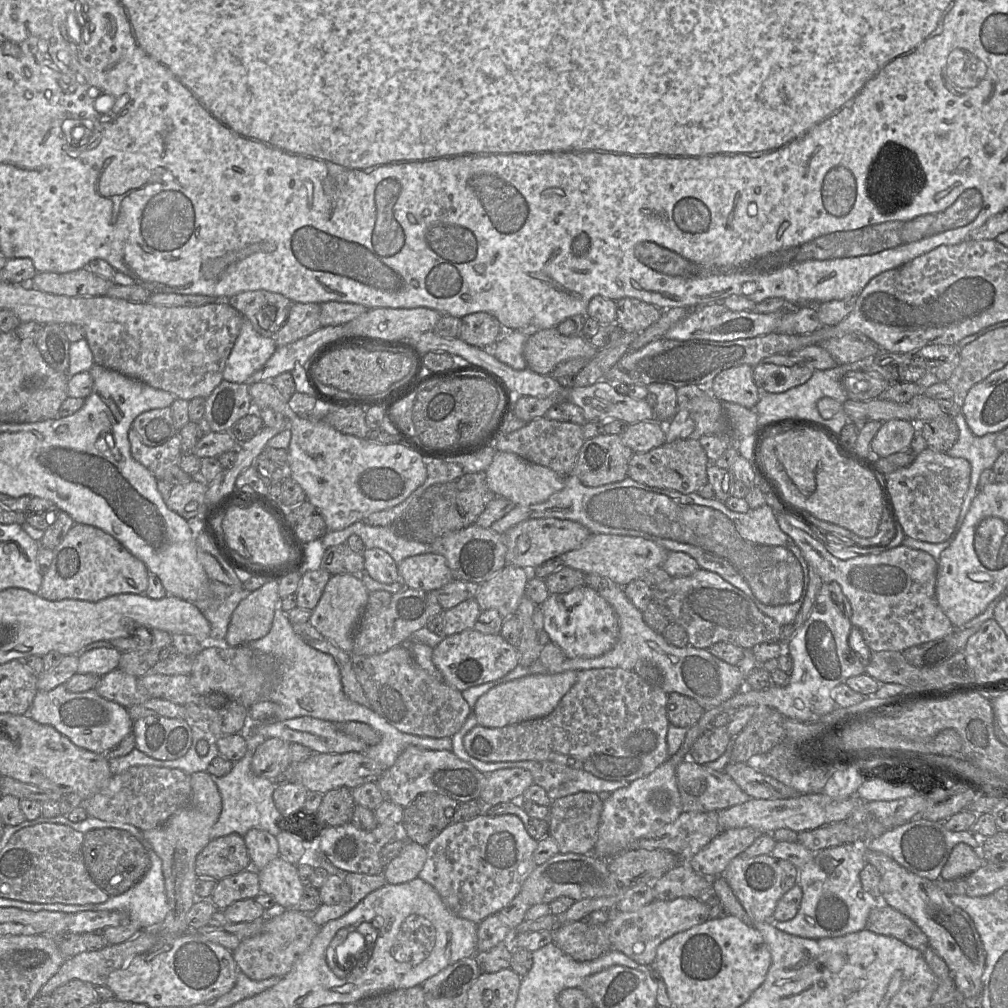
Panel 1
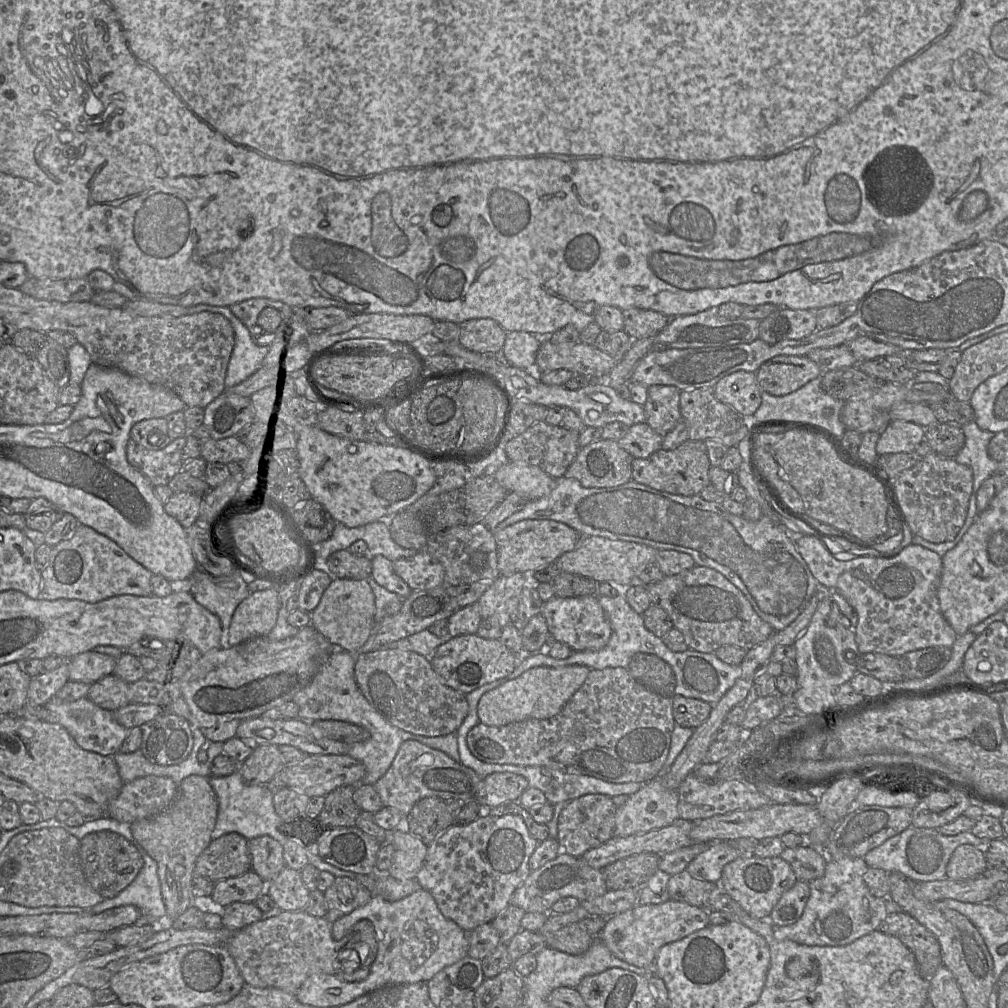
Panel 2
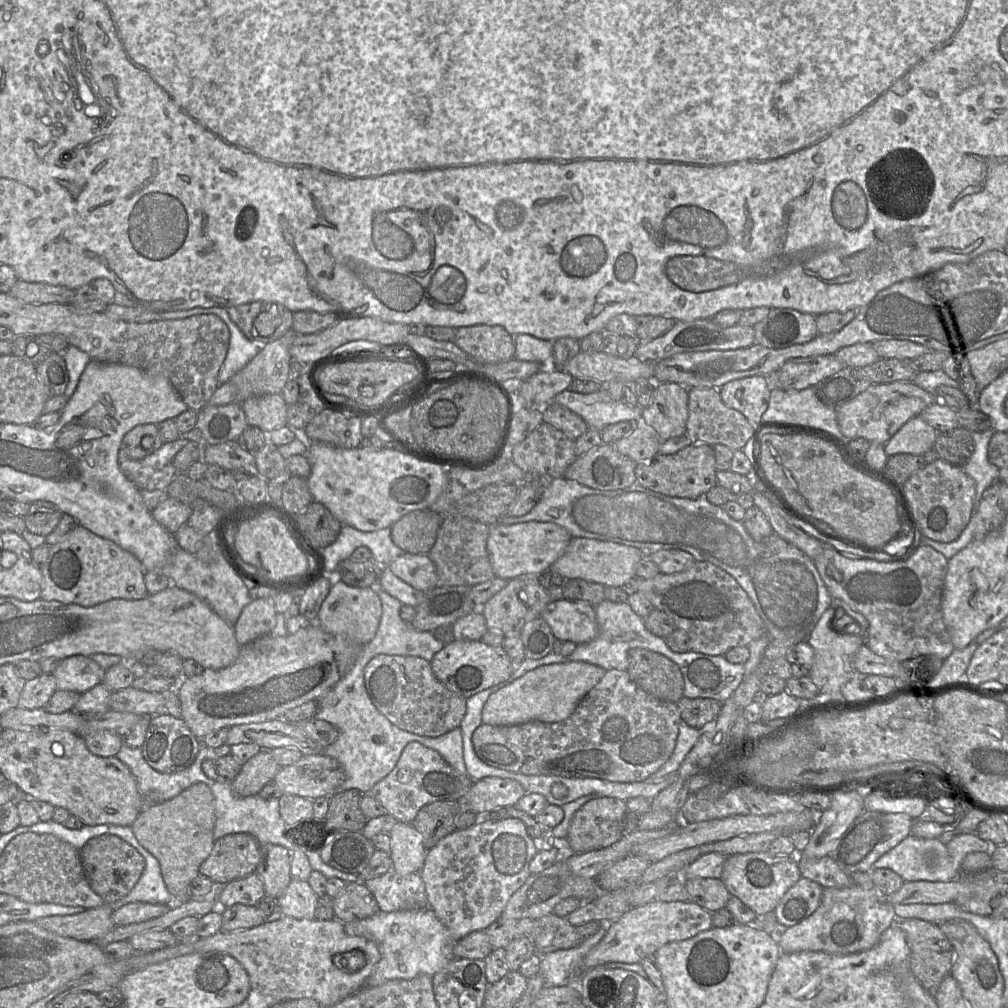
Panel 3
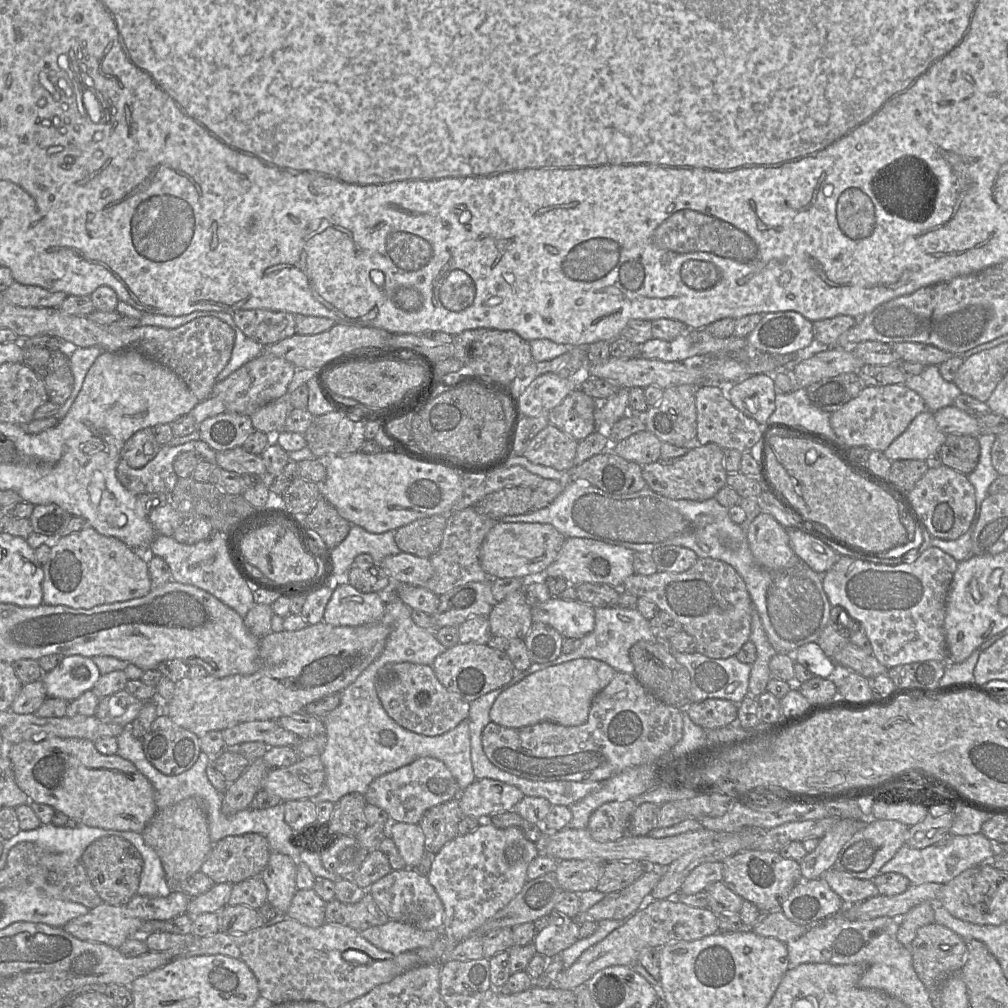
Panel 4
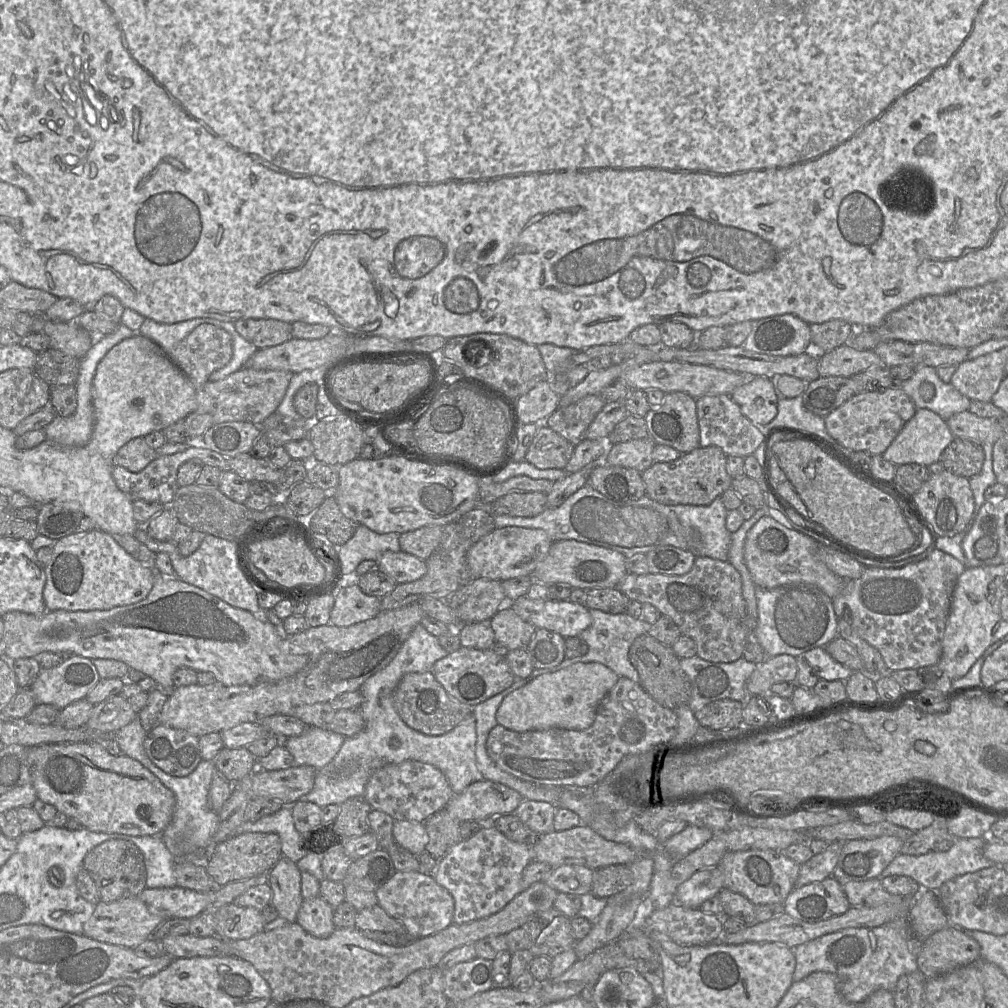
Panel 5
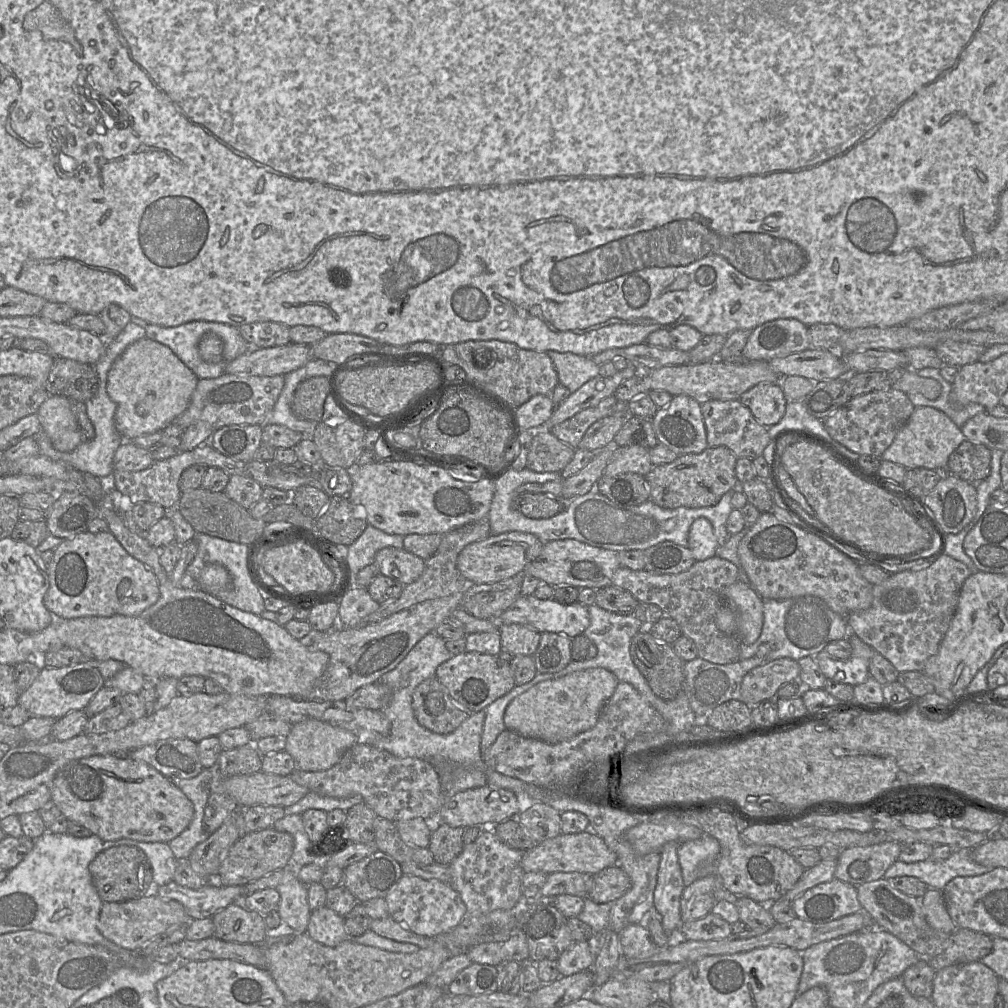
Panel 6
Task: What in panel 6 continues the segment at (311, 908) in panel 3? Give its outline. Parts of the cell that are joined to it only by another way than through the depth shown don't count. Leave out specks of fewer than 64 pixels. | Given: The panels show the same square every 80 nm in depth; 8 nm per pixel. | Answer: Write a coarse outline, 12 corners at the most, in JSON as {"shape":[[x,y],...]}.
{"shape":[[326,905],[311,911],[306,933],[335,947],[349,939],[343,917]]}

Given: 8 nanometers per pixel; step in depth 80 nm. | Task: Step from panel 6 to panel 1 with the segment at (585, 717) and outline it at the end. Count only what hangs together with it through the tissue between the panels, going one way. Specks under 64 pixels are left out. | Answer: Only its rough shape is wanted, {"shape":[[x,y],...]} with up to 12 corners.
{"shape":[[578,671],[535,674],[482,694],[478,725],[550,714]]}

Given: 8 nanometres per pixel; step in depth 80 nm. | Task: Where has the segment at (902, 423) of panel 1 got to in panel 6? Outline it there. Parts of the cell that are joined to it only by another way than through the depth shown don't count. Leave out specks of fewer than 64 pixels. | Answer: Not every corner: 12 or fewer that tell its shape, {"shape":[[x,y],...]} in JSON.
{"shape":[[917,407],[881,455],[906,469],[946,467],[966,440],[945,413]]}

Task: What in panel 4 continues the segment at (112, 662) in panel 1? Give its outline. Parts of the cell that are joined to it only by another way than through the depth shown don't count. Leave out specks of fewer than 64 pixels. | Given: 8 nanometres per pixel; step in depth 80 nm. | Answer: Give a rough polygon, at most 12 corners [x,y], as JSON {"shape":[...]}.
{"shape":[[62,657],[40,680],[47,698],[72,701],[101,674],[90,657]]}

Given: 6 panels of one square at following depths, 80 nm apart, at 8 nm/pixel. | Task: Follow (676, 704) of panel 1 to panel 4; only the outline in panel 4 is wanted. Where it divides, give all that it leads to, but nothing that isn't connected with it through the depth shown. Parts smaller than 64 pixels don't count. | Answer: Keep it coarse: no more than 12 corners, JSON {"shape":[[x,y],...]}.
{"shape":[[710,698],[689,704],[696,725],[712,730],[736,723],[738,704]]}

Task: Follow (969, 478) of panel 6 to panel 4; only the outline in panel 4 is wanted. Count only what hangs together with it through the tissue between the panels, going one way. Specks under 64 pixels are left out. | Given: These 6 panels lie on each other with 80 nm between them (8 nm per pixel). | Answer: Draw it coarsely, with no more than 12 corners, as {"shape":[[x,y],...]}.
{"shape":[[946,434],[938,455],[944,465],[968,475],[980,444],[972,435]]}

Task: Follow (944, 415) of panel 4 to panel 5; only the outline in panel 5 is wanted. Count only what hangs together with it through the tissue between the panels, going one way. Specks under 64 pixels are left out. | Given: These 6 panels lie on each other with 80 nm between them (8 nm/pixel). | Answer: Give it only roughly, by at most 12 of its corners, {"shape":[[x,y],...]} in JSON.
{"shape":[[967,410],[946,423],[954,437],[994,444],[1005,434],[997,419]]}

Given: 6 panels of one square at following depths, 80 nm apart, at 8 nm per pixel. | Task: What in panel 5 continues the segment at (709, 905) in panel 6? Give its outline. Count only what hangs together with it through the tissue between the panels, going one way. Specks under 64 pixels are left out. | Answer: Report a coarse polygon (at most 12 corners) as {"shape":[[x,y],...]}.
{"shape":[[718,866],[681,883],[675,902],[698,908],[724,888]]}

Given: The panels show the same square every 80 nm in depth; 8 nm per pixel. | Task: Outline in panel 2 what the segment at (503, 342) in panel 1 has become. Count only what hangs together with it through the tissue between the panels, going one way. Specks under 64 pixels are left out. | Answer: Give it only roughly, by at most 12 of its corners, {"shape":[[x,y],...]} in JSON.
{"shape":[[507,332],[501,356],[533,371],[542,337]]}

